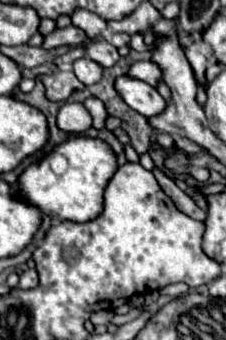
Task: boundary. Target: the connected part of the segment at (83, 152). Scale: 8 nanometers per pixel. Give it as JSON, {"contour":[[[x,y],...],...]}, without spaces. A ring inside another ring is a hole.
{"contour":[[[73,136],[55,148],[55,154],[61,154],[67,160],[67,170],[63,174],[53,172],[51,156],[41,162],[31,164],[19,176],[19,196],[29,204],[37,206],[43,214],[55,216],[59,220],[71,222],[89,222],[95,220],[103,210],[103,192],[117,172],[117,156],[107,142],[91,136]]]}

